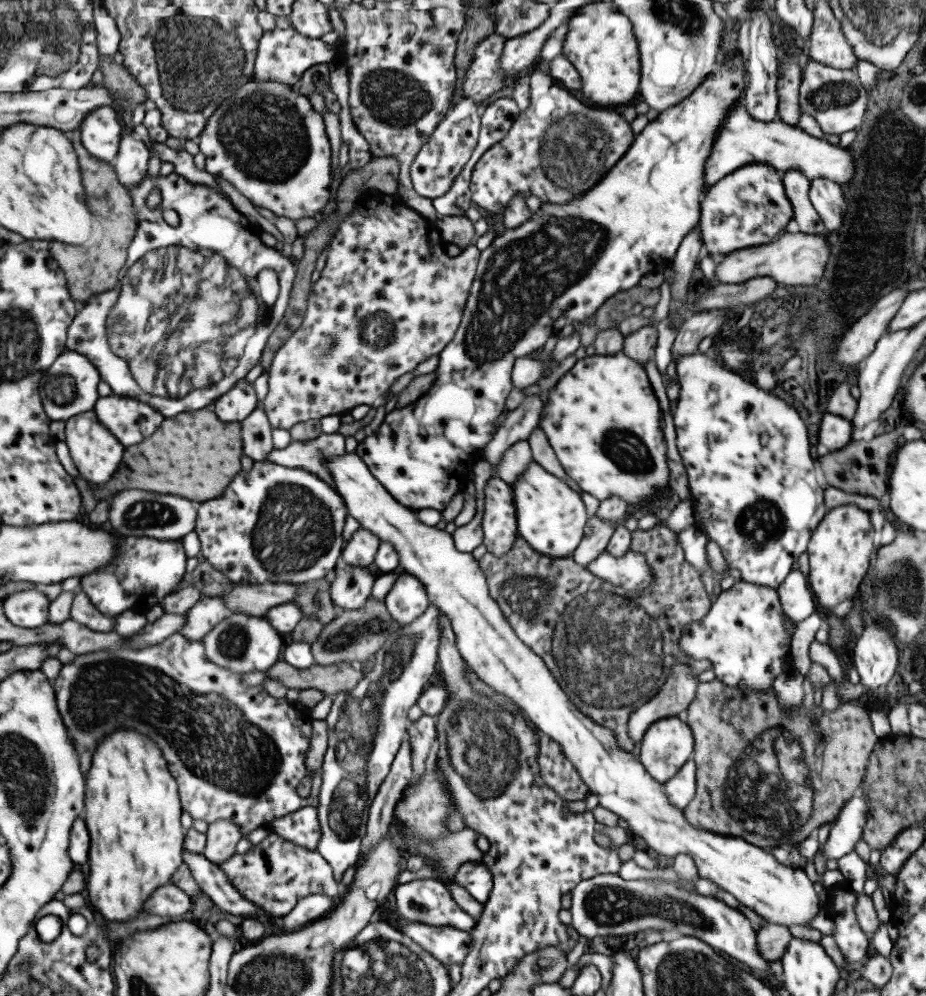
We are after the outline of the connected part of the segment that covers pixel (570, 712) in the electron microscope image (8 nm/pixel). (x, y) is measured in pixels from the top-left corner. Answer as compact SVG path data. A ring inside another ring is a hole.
M344 452L339 456L322 454L320 464L321 472L329 474L332 478L333 486L346 506L346 512L359 523L361 528L375 534L380 541L391 543L398 556L398 570L414 576L423 585L429 604L434 605L449 619L455 647L469 669L493 691L504 694L512 700L541 734L547 735L557 744L563 758L575 767L583 784L588 786L589 792L597 796L598 805L614 812L620 818L620 824L625 827L633 842L653 855L674 857L677 854L685 854L690 856L699 878L705 878L727 894L731 894L737 902L762 916L766 924L773 923L786 927L793 924L805 926L811 918L817 916L820 910L818 896L803 870L781 865L768 853L768 850L753 846L743 841L741 837L715 834L687 824L682 811L671 806L666 795L663 794L662 783L651 778L640 764L636 750L627 752L619 749L612 730L599 726L597 722L593 722L575 708L575 705L555 683L544 660L535 656L535 652L531 652L515 636L494 599L490 597L484 574L478 567L478 561L471 557L471 553L459 552L454 547L452 536L443 529L418 521L416 513L406 506L401 506L377 482L359 455L354 452Z

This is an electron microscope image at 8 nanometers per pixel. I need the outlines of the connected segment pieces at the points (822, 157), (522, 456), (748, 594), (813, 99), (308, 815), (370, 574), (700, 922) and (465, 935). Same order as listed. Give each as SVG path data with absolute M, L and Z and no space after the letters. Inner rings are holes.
M742 94L723 119L723 125L715 135L711 153L703 164L704 191L719 179L727 177L727 174L752 163L765 163L780 174L795 169L807 180L827 179L840 187L849 184L853 178L853 156L849 149L812 138L799 128L788 126L779 120L759 122L747 114L741 96Z
M518 440L503 452L501 460L496 466L494 476L503 479L508 485L511 480L514 483L519 473L525 470L529 461L533 460L528 442L526 440Z
M736 580L730 588L722 590L701 622L693 622L683 628L679 638L679 649L691 660L709 660L713 676L727 687L741 687L751 690L768 690L773 680L789 660L790 640L783 628L781 606L775 589L752 585L750 582Z
M807 57L798 86L798 107L801 113L808 114L817 122L823 135L839 136L856 130L863 120L868 94L869 90L861 86L854 69L836 69Z
M304 806L294 813L275 817L267 827L277 836L305 850L315 851L321 836L316 810L312 806Z
M341 560L329 575L332 581L328 591L331 602L337 611L356 610L363 607L365 601L370 597L371 585L377 577L377 573L372 568L350 565Z
M596 874L593 878L582 880L570 891L570 925L579 935L586 939L594 936L619 936L621 934L633 934L637 931L681 932L685 936L699 938L721 954L731 956L745 966L756 971L763 970L763 974L772 976L769 972L769 961L766 961L758 951L756 945L755 929L751 928L751 922L737 909L725 905L723 901L715 897L707 897L699 893L689 893L685 889L679 889L671 882L647 883L647 880L621 880L616 874Z
M389 907L377 908L376 918L395 926L446 967L461 964L470 947L470 932L450 926L433 926L398 917Z

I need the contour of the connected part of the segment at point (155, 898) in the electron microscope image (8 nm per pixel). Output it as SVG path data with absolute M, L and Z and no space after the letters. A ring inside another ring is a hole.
M169 884L151 896L143 909L146 909L147 914L188 918L188 907L188 895L181 888Z

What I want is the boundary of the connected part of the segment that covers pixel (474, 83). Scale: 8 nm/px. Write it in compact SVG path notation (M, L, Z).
M493 32L473 49L462 84L462 96L474 100L476 106L493 92L504 89L515 80L515 76L506 76L499 68L499 57L505 39L507 38Z

